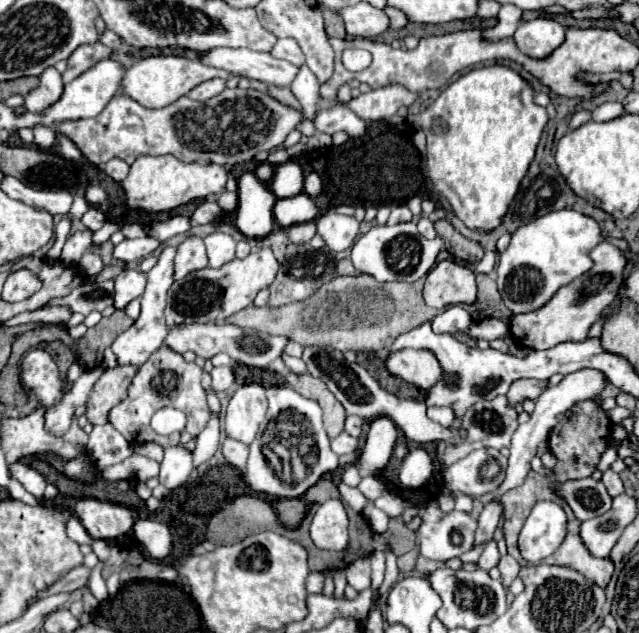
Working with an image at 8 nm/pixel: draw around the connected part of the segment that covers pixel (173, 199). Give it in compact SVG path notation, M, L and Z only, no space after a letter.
M140 156L130 166L128 176L122 180L122 188L126 194L126 204L134 210L146 212L166 212L174 210L180 204L188 204L192 200L202 200L208 194L220 194L226 186L228 172L222 166L208 164L184 164L174 156Z

